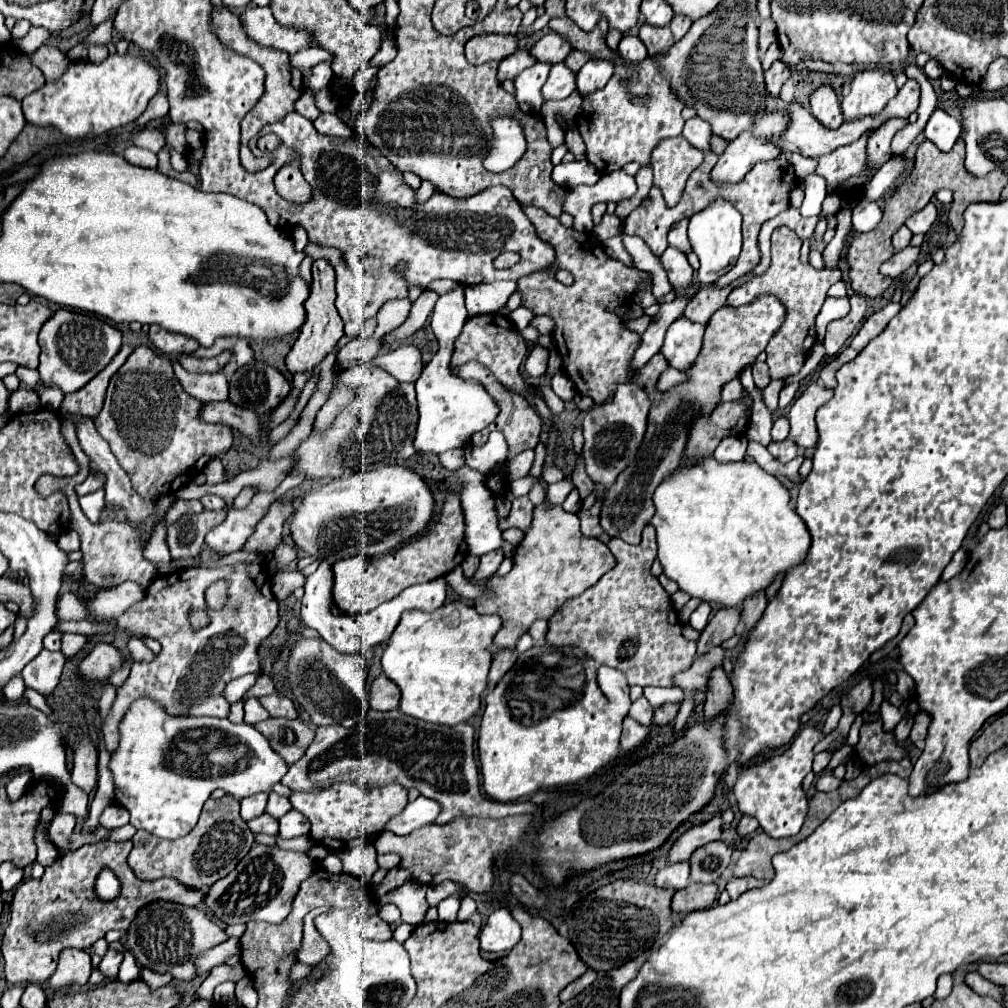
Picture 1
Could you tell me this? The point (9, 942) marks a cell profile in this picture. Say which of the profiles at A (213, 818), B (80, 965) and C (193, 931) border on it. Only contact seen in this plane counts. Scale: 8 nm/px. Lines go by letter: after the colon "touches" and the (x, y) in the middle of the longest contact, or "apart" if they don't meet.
A: touches (157, 878)
B: touches (58, 959)
C: touches (158, 900)

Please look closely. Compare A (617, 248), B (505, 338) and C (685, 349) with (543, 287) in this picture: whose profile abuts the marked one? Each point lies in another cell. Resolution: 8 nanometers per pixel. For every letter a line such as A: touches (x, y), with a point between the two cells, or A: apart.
A: touches (614, 258)
B: apart
C: touches (665, 358)

